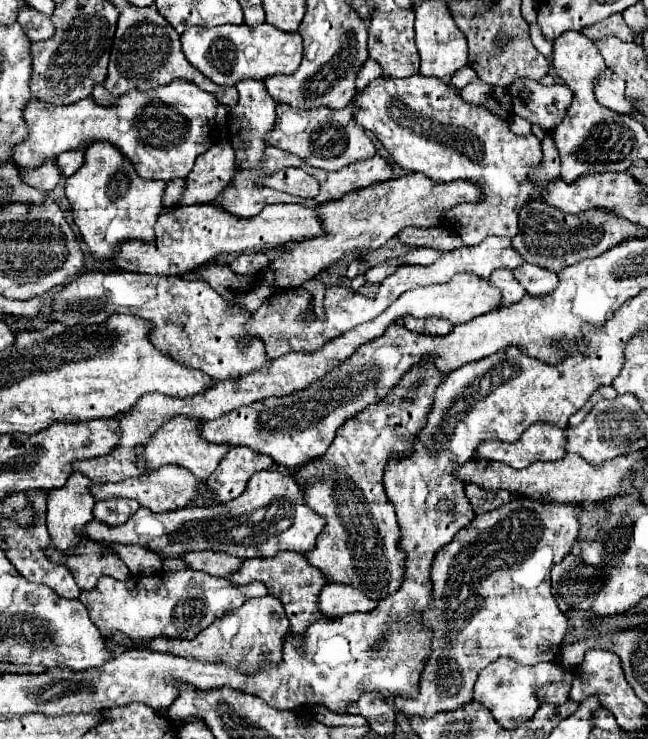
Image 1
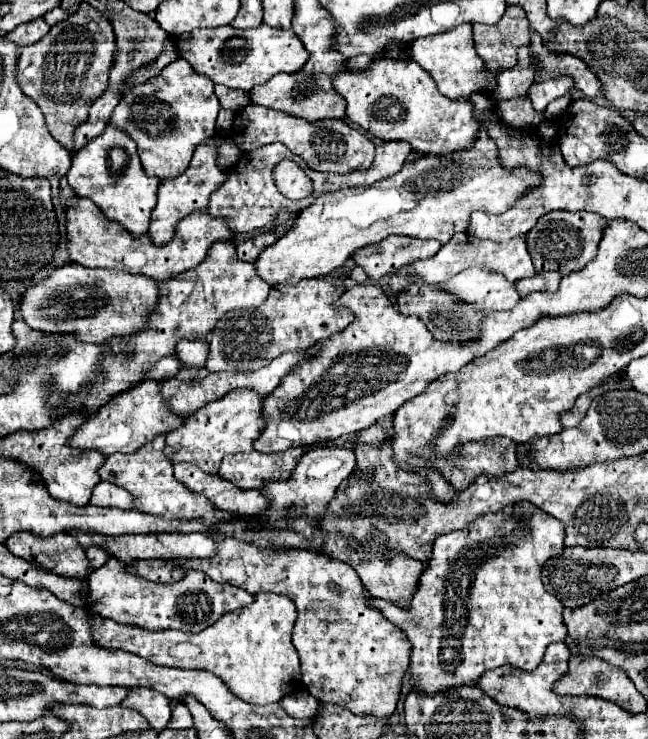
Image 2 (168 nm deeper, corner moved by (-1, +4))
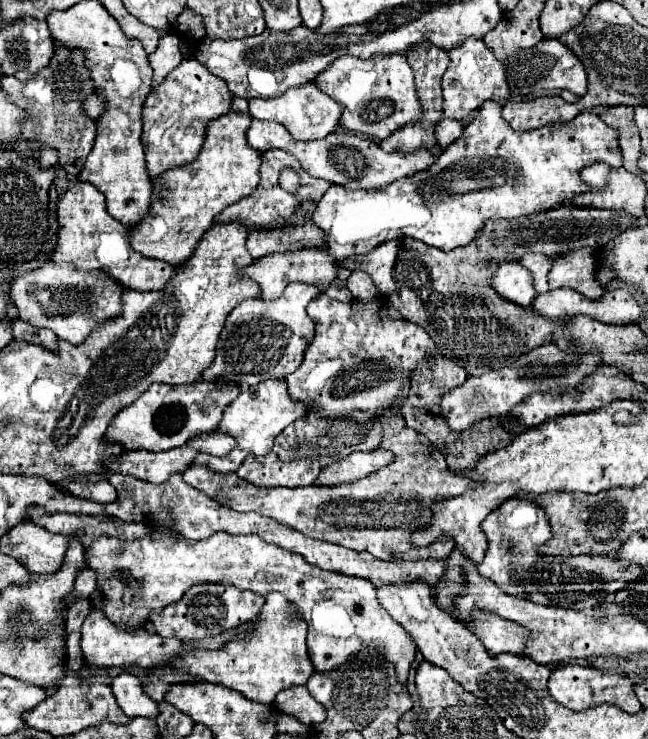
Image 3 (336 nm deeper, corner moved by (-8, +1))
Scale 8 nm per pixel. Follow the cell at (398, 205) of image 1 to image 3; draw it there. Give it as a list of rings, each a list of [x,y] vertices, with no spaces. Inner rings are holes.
[[[486,100],[478,108],[476,118],[464,128],[462,138],[458,138],[454,146],[448,146],[430,168],[392,182],[390,190],[388,188],[346,190],[344,186],[332,186],[318,202],[318,208],[312,216],[312,222],[324,232],[324,244],[318,248],[302,248],[296,252],[276,252],[260,260],[254,260],[254,264],[246,268],[246,276],[250,276],[262,286],[264,298],[274,300],[282,294],[282,290],[290,282],[314,284],[318,288],[330,286],[340,270],[340,264],[338,264],[340,260],[354,254],[366,254],[392,238],[410,236],[442,252],[450,252],[474,240],[486,220],[502,220],[502,218],[510,220],[524,214],[532,214],[534,210],[550,210],[562,204],[564,200],[568,200],[570,196],[578,192],[586,192],[588,186],[582,184],[578,172],[584,166],[590,166],[594,162],[606,162],[608,166],[614,166],[614,168],[622,166],[618,134],[616,130],[606,126],[598,116],[590,112],[582,112],[566,124],[556,122],[556,124],[546,124],[540,130],[516,132],[500,116],[500,108],[496,108],[496,102]]]

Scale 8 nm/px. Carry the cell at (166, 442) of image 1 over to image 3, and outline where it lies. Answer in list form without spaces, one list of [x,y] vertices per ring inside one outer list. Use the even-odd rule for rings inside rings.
[[[266,380],[266,382],[260,382],[258,386],[250,386],[250,388],[242,390],[238,394],[238,398],[224,410],[222,420],[216,426],[216,432],[230,434],[236,440],[234,450],[226,456],[220,456],[220,458],[200,452],[194,458],[192,466],[206,466],[206,468],[214,470],[216,474],[236,472],[246,456],[250,456],[250,454],[266,456],[270,452],[274,438],[280,434],[280,430],[304,414],[306,414],[306,406],[302,406],[302,402],[290,400],[284,380]]]

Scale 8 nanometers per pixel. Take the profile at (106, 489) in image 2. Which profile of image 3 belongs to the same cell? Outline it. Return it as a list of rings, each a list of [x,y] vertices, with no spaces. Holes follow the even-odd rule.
[[[102,478],[102,482],[70,482],[66,490],[78,498],[90,498],[100,504],[110,504],[118,498],[114,486],[110,486],[106,478]]]

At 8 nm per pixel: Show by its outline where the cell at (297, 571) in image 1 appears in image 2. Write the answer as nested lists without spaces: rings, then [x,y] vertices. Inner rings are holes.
[[[215,539],[215,555],[211,559],[191,559],[191,563],[175,559],[175,565],[183,571],[203,571],[213,581],[237,585],[251,595],[271,591],[293,599],[299,617],[292,631],[292,643],[301,659],[303,685],[307,691],[321,703],[343,705],[355,715],[373,715],[377,719],[387,719],[393,715],[401,693],[401,681],[409,667],[411,643],[401,629],[397,629],[381,615],[379,609],[369,603],[363,583],[351,565],[303,549],[271,551],[271,547],[251,547],[251,543],[239,543],[239,539]]]

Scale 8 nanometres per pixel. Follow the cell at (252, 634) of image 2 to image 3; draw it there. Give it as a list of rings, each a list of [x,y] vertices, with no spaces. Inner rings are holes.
[[[270,592],[266,596],[266,604],[262,606],[258,620],[246,634],[234,636],[230,642],[220,646],[218,650],[202,650],[188,648],[186,640],[180,638],[162,638],[144,628],[124,630],[110,622],[110,618],[102,610],[90,610],[82,624],[82,654],[86,662],[94,662],[94,666],[110,668],[126,668],[140,666],[144,670],[152,668],[174,668],[182,670],[198,680],[206,680],[212,684],[226,686],[230,690],[240,692],[248,700],[260,704],[272,704],[278,692],[306,684],[314,674],[312,662],[306,652],[306,630],[308,624],[302,616],[292,612],[292,602],[280,592]]]

